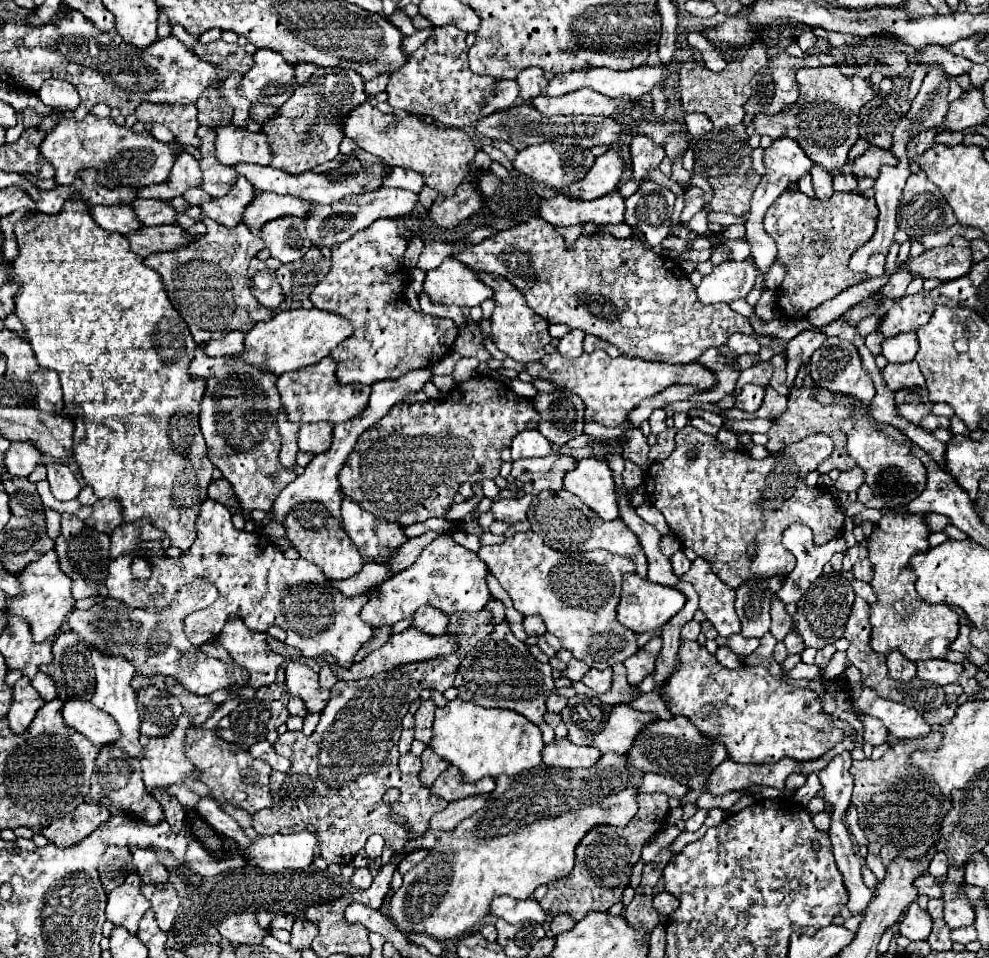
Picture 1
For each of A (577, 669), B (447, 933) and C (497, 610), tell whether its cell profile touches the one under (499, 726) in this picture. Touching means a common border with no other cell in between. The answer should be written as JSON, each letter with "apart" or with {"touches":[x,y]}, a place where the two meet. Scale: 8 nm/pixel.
{"A":"apart","B":{"touches":[518,773]},"C":"apart"}

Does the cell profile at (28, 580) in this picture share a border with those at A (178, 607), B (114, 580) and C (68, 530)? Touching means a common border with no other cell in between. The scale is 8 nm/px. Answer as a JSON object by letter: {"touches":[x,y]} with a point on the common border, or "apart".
{"A":{"touches":[66,616]},"B":"apart","C":{"touches":[65,574]}}

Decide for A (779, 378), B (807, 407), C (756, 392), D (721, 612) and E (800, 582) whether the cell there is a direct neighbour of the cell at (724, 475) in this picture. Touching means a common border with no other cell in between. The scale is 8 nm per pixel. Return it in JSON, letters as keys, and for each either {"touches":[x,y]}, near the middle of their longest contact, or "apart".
{"A":"apart","B":{"touches":[806,437]},"C":"apart","D":{"touches":[715,573]},"E":{"touches":[812,540]}}

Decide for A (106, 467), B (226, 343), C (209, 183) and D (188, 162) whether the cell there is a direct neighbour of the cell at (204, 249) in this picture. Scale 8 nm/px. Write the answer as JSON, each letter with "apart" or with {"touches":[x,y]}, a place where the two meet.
{"A":{"touches":[170,301]},"B":{"touches":[224,335]},"C":"apart","D":"apart"}

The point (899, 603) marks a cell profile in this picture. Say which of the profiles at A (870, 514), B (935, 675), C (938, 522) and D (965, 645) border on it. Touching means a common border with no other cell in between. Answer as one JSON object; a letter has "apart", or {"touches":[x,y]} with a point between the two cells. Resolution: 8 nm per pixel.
{"A":{"touches":[880,517]},"B":{"touches":[930,658]},"C":{"touches":[926,523]},"D":{"touches":[955,638]}}

